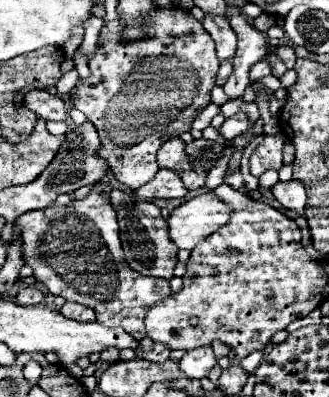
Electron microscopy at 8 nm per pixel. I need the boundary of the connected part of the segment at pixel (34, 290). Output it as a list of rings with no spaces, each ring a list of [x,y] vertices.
[[[24,287],[18,291],[16,295],[16,301],[24,307],[32,307],[32,305],[40,305],[44,301],[44,291],[38,289],[38,287]]]

